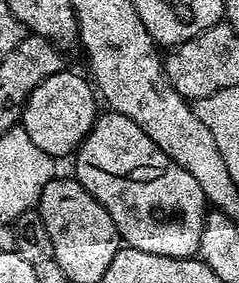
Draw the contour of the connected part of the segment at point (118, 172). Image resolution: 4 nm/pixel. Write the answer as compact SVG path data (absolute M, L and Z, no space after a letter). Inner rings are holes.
M99 113L72 161L73 177L104 204L108 216L112 216L112 224L116 224L119 239L129 249L173 258L197 255L202 221L208 213L204 192L200 192L200 184L196 184L176 160L160 152L128 116Z

